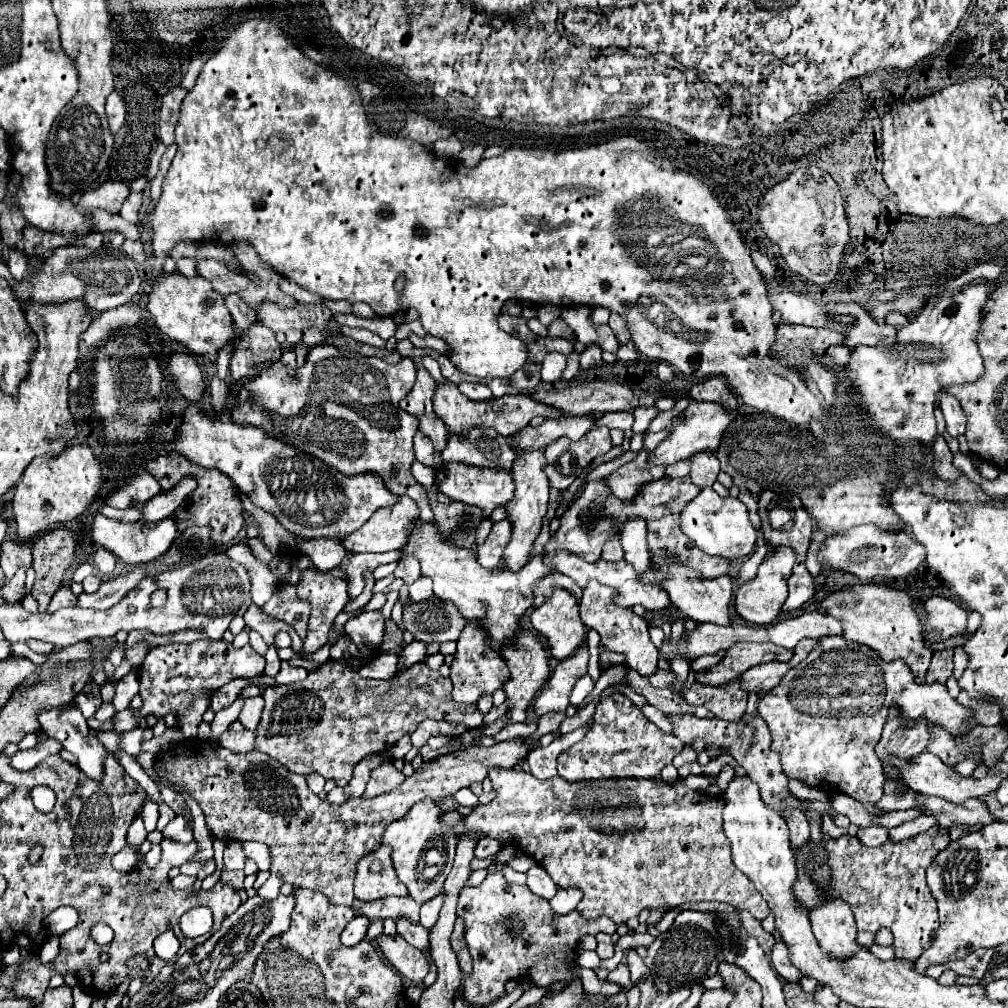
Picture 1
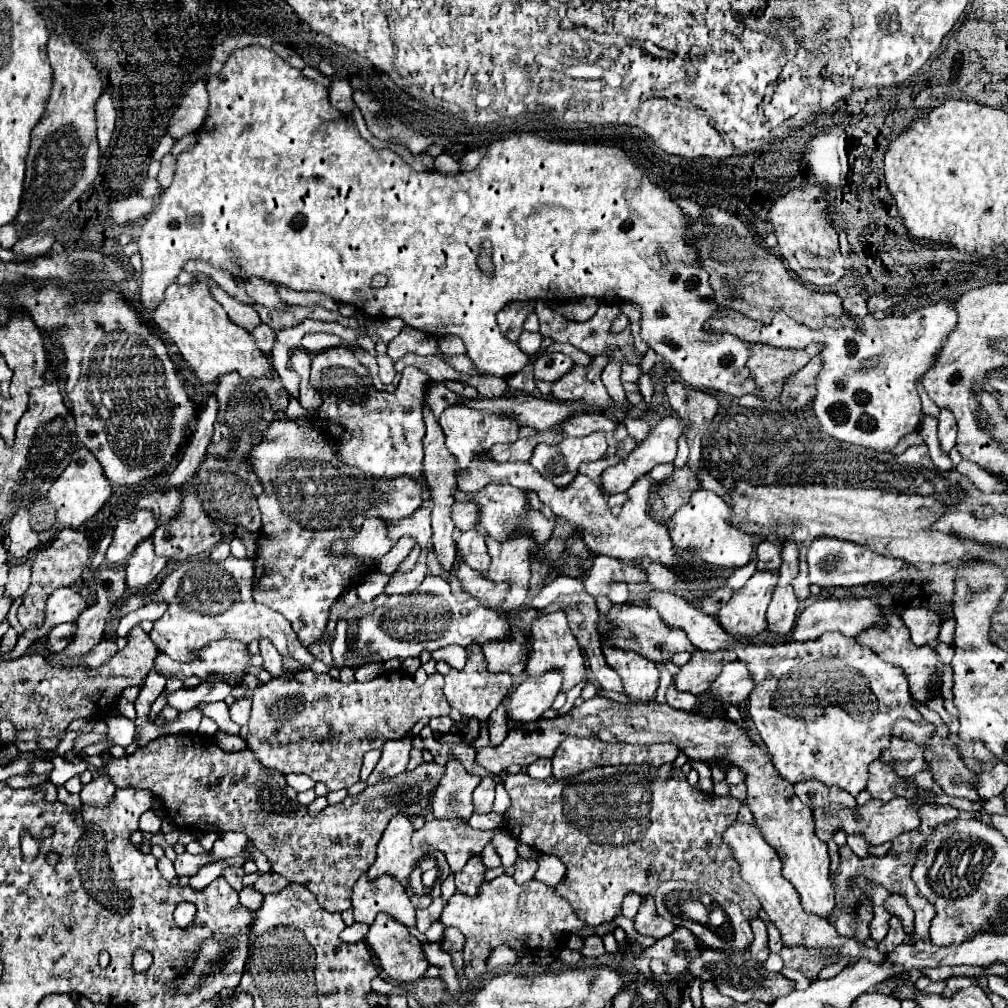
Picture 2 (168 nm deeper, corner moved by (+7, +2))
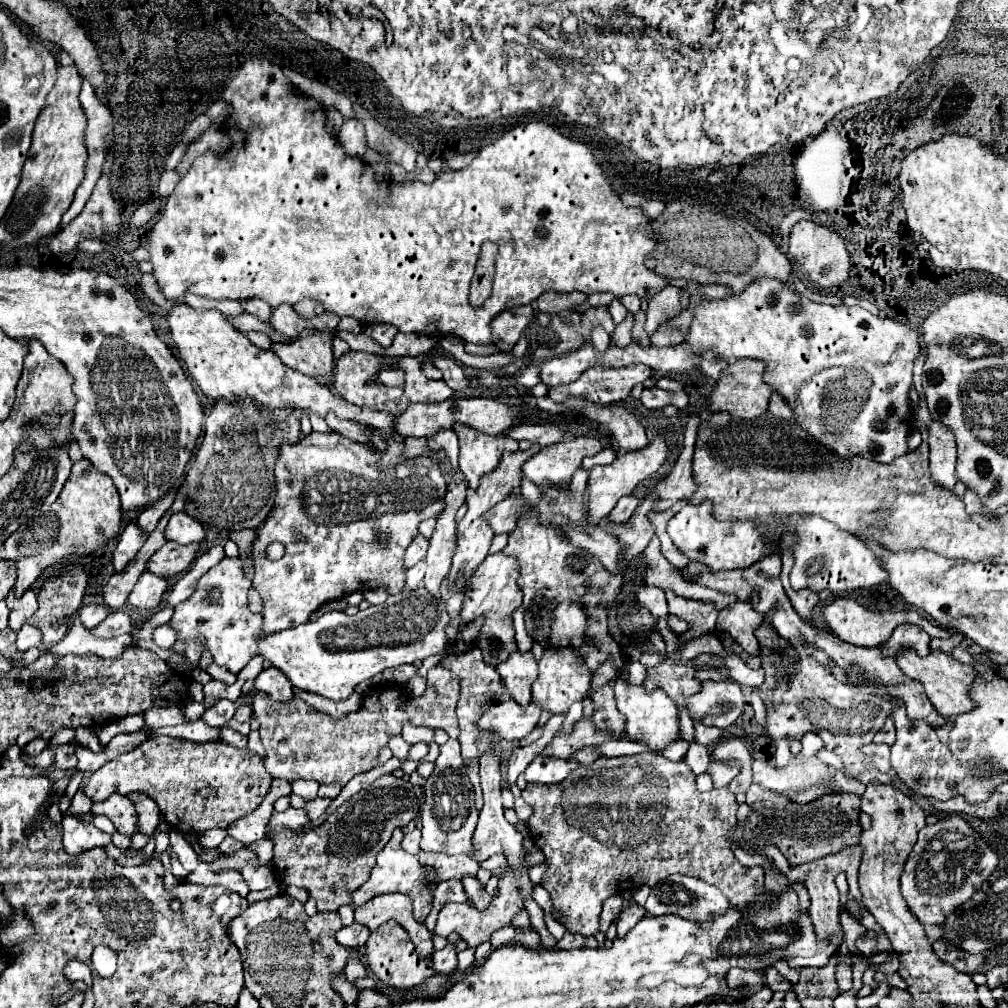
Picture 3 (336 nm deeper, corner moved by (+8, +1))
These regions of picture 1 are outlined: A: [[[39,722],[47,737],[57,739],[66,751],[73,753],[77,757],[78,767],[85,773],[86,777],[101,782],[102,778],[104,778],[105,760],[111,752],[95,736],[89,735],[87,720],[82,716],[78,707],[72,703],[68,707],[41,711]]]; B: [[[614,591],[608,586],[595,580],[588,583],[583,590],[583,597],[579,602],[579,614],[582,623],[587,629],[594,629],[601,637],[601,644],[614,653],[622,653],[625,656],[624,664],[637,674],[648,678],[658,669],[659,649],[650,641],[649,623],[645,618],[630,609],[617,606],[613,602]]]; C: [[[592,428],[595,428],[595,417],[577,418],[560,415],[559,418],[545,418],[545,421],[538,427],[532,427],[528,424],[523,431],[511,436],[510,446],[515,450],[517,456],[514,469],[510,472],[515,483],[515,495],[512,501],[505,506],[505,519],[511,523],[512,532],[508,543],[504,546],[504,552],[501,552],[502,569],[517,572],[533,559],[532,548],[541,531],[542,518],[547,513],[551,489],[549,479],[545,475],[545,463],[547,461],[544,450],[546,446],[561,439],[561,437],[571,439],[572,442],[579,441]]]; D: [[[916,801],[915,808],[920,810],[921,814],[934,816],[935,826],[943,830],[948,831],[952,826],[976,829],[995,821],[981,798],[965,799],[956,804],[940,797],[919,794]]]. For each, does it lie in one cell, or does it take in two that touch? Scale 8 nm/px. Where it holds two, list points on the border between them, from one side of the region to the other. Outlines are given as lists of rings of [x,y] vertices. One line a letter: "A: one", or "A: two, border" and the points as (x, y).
A: one
B: one
C: two, border (543, 450), (536, 449), (526, 452), (518, 450), (516, 452)
D: one

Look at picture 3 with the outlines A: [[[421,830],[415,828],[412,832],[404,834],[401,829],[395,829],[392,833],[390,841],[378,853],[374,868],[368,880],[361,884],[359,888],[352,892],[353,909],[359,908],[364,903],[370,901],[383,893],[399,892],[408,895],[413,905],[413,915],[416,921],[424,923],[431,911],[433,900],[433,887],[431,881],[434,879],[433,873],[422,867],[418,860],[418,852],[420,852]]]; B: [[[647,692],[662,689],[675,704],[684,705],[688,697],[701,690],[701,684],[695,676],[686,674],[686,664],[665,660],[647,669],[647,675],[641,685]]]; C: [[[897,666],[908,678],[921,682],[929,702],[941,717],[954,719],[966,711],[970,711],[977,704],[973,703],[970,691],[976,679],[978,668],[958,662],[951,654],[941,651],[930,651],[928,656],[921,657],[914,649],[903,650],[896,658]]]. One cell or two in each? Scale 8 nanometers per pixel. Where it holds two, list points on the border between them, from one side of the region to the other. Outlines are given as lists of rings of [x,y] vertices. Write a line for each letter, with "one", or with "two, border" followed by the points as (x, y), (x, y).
A: two, border (405, 834), (400, 845), (406, 851), (416, 855)
B: one
C: one

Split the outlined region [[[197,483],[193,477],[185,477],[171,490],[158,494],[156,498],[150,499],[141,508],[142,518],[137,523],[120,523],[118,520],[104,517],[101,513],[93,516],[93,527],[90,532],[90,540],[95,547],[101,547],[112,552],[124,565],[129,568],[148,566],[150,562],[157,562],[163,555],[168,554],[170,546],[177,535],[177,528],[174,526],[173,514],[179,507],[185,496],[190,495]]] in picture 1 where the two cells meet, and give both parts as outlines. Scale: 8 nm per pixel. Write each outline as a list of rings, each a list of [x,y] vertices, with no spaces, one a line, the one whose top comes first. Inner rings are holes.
[[[185,477],[175,484],[173,489],[147,501],[141,508],[141,523],[158,523],[166,518],[171,518],[176,508],[183,503],[185,496],[190,495],[196,485],[193,477]]]
[[[98,512],[93,516],[92,524],[90,540],[95,544],[95,547],[112,552],[129,568],[148,566],[150,562],[157,562],[159,558],[163,558],[163,555],[168,554],[177,535],[177,528],[174,526],[172,517],[158,523],[145,524],[137,521],[137,523],[125,524],[104,517]]]

